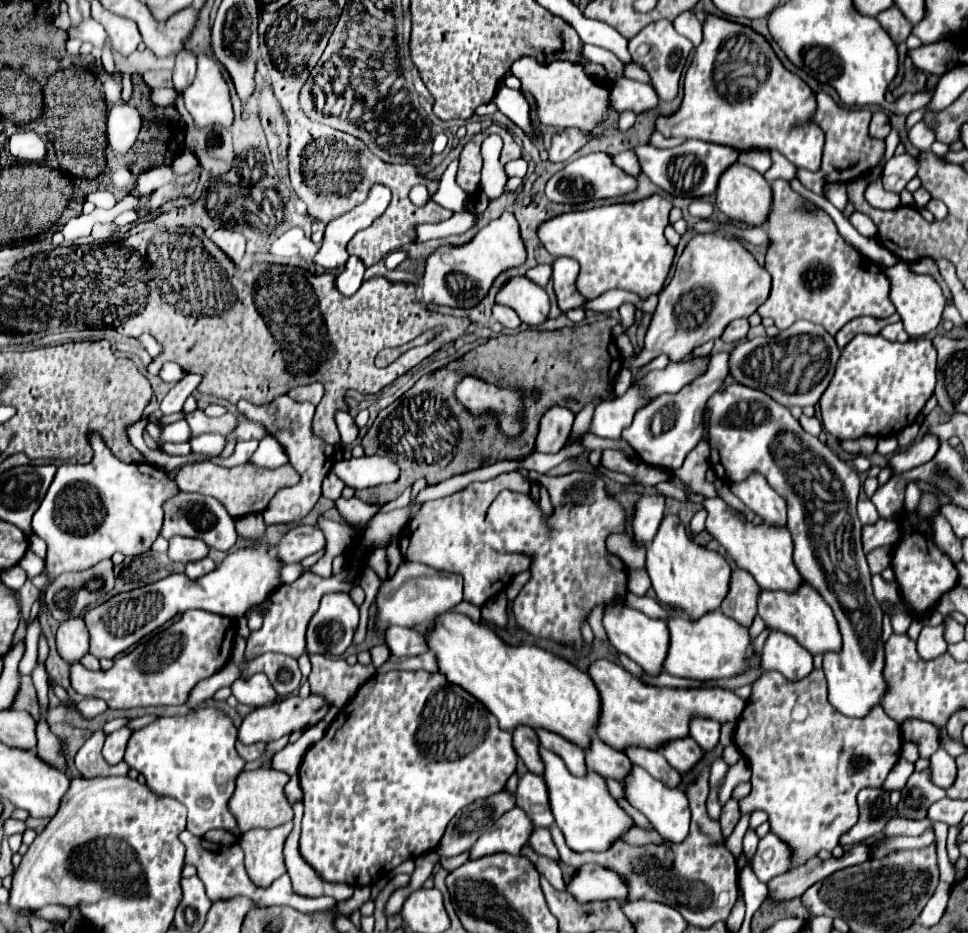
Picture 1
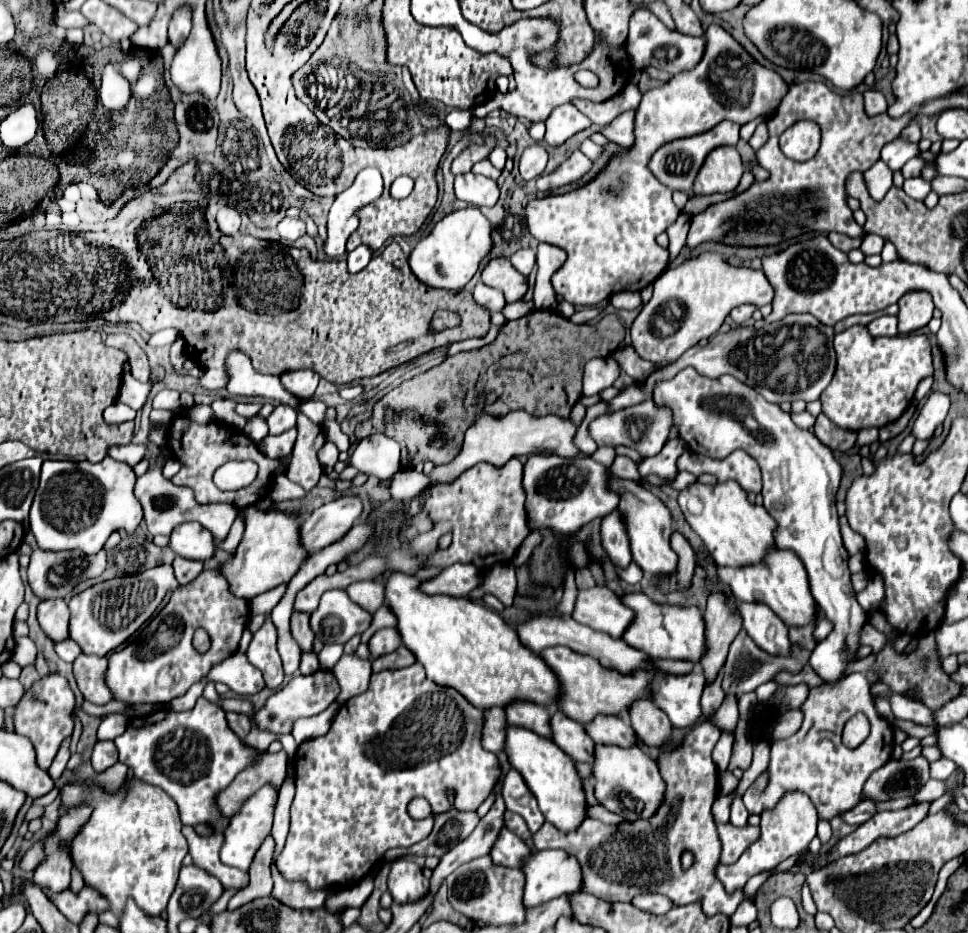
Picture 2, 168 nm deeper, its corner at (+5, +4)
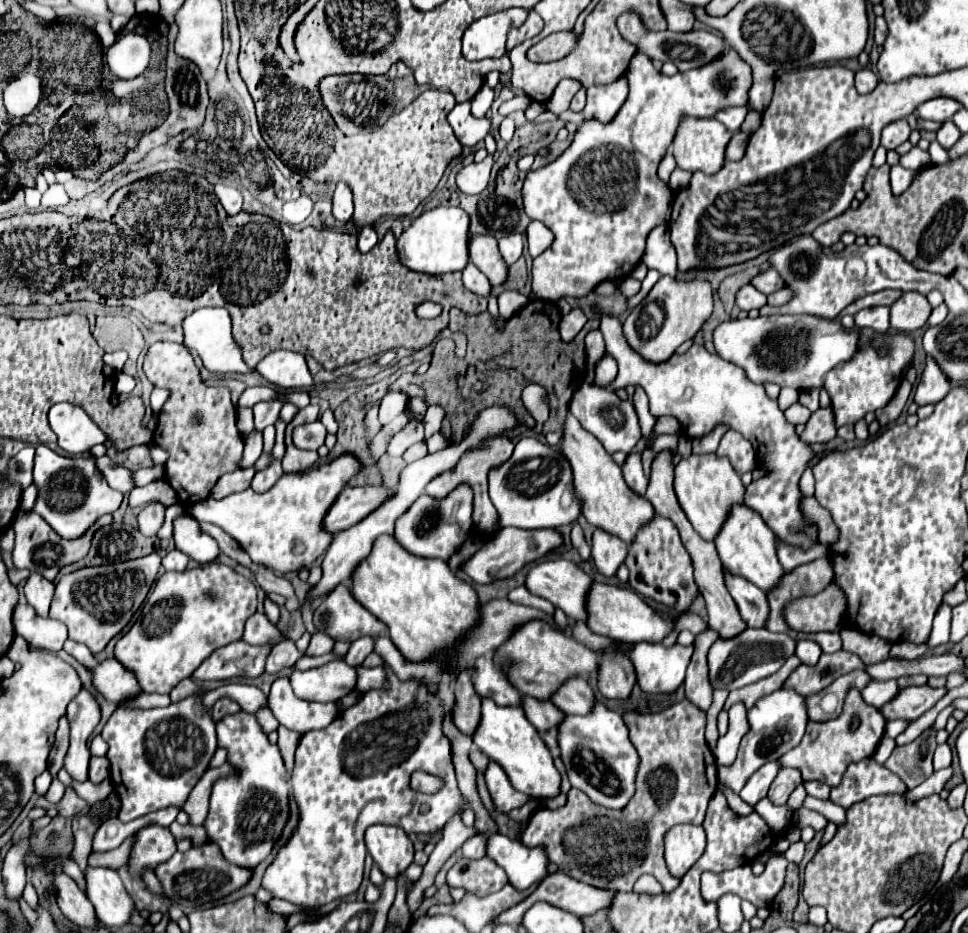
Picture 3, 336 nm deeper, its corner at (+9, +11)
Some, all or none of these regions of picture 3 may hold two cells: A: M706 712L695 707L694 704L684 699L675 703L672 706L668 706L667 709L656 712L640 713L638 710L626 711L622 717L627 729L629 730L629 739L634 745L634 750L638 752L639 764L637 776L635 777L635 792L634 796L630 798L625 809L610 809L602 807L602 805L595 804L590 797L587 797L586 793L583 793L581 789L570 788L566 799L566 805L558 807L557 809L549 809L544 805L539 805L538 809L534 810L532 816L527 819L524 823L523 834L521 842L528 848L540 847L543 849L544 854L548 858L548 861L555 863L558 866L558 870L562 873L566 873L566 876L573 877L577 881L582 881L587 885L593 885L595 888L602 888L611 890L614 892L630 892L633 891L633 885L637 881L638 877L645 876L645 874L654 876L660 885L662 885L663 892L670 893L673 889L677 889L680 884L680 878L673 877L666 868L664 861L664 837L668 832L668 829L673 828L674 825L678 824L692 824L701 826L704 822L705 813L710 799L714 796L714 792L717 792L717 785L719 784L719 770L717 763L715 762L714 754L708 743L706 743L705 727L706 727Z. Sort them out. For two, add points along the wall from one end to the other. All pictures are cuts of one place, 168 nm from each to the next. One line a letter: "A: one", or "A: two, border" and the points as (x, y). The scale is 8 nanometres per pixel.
A: one

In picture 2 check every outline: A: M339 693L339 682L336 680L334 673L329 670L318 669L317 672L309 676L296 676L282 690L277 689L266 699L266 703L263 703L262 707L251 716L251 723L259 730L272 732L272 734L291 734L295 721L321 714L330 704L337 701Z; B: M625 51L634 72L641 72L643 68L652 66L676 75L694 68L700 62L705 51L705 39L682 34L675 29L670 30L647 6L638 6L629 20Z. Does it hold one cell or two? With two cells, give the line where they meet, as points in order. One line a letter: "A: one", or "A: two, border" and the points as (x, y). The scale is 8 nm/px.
A: one
B: one

